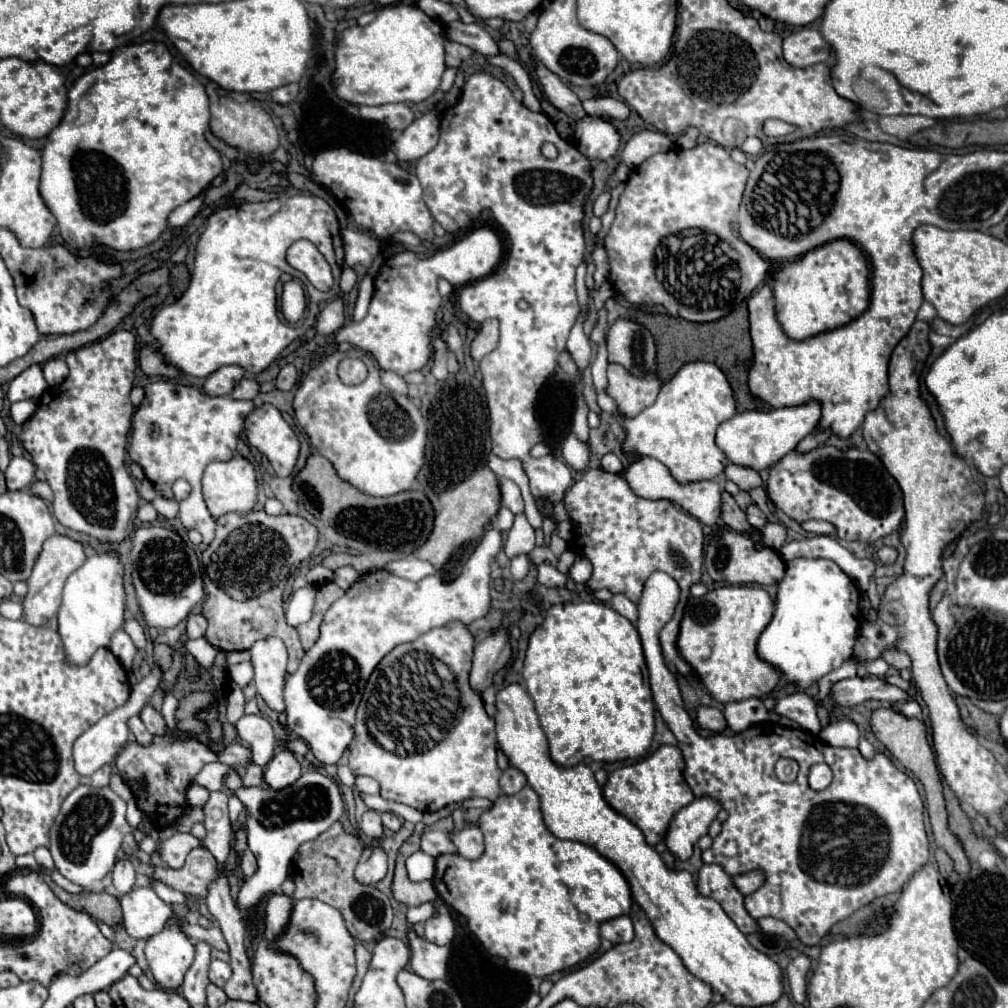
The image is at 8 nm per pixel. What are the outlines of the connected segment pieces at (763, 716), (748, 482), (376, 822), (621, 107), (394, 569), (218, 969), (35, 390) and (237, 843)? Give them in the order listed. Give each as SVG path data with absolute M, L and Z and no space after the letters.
M746 699L746 701L728 703L724 707L724 717L726 717L728 727L734 733L744 731L756 723L764 723L764 721L774 719L774 715L770 715L770 711L766 711L766 707L760 699Z
M728 463L726 469L724 469L726 477L730 481L734 481L740 489L744 491L750 491L750 489L756 489L756 487L762 487L762 479L760 479L760 473L754 471L752 467L744 467L744 465L736 465L736 463Z
M366 811L364 817L362 817L362 821L358 823L358 827L370 839L382 839L382 835L384 835L382 821L380 821L380 813L378 811Z
M612 97L588 99L588 101L583 101L582 105L588 115L602 115L602 117L610 117L614 121L626 121L630 117L628 105L618 99L612 99Z
M404 557L404 559L398 559L398 561L390 561L384 569L398 575L398 577L410 579L410 581L418 581L418 579L424 579L426 575L436 573L432 563L426 563L418 557Z
M212 959L208 977L210 977L210 981L212 981L214 985L222 987L222 985L224 985L224 983L230 979L230 975L232 975L232 969L230 969L230 965L228 965L226 961L218 961L218 959Z
M30 365L26 371L22 371L18 377L14 377L10 381L10 389L8 389L8 399L14 401L22 401L22 399L38 399L44 391L46 391L46 381L42 377L42 367L40 365Z
M240 825L240 829L234 833L234 851L236 851L238 865L240 865L240 855L242 851L246 851L246 825Z

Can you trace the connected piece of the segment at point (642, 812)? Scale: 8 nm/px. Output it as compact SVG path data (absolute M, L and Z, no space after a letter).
M662 745L650 757L644 757L634 765L616 769L602 789L604 799L612 809L626 815L644 833L648 845L656 845L664 837L670 819L682 807L694 801L694 793L684 779L684 767L686 763L682 751L674 745Z

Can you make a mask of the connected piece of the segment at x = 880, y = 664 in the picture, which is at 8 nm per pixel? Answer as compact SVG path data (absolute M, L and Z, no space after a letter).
M880 657L880 659L874 659L874 661L868 661L864 665L858 667L858 675L860 677L866 677L866 675L874 675L874 677L884 677L888 671L888 663Z

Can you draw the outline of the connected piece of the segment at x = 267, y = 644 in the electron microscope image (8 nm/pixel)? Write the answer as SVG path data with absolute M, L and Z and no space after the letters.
M278 637L260 639L250 649L250 663L254 667L254 683L258 693L268 703L268 707L278 711L280 723L286 725L284 701L282 701L286 663L288 663L286 645Z

